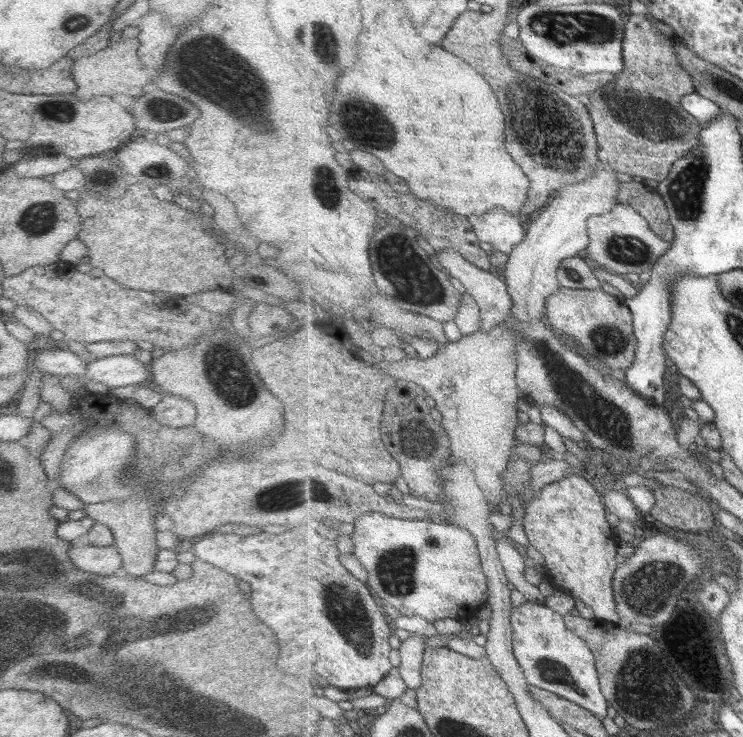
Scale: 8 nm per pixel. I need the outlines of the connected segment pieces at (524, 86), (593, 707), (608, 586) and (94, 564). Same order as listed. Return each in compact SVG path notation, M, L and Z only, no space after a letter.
M499 9L489 13L467 10L455 21L443 48L455 52L485 77L502 104L507 116L507 148L531 178L529 198L519 212L520 218L527 223L530 214L541 212L550 204L555 190L588 179L602 162L588 105L583 105L579 97L565 94L561 87L512 70L509 58L501 50L501 37L508 22L507 12Z
M517 599L512 609L511 624L514 653L529 684L558 694L590 710L600 719L607 718L610 704L602 691L594 652L566 625L563 615L542 603Z
M569 475L543 489L535 501L525 506L523 529L531 546L546 559L544 575L559 591L591 608L594 616L607 622L621 624L614 591L617 544L620 535L607 520L608 510L593 484L581 475Z
M86 544L69 546L68 558L74 567L83 572L109 576L122 574L122 560L114 545L105 547Z

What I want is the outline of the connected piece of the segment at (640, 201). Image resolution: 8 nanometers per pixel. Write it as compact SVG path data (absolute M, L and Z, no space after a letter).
M642 181L621 182L618 202L637 209L663 240L675 240L675 228L670 221L666 200L655 188L644 185Z

